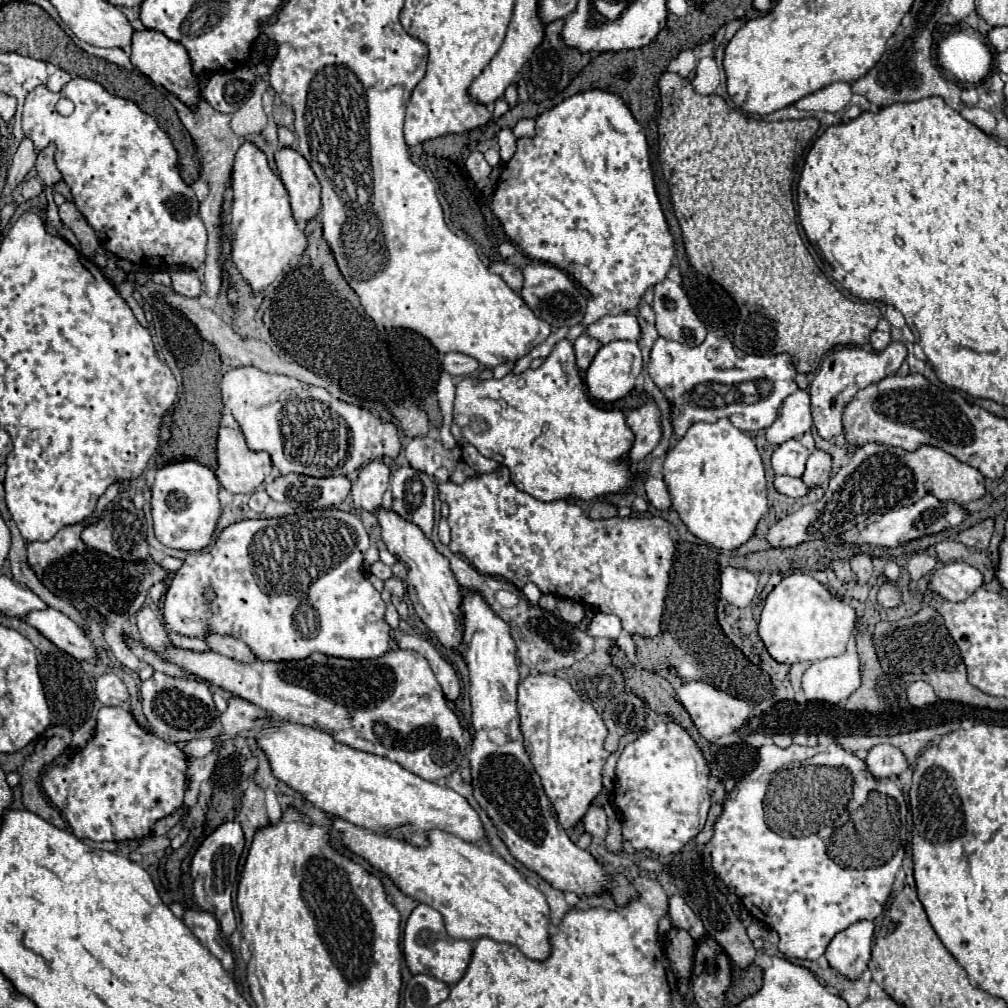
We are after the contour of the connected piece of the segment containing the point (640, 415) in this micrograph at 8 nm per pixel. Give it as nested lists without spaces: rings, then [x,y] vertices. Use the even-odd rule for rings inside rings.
[[[648,401],[640,409],[634,409],[626,415],[628,427],[634,433],[634,443],[628,453],[624,453],[622,461],[632,465],[642,461],[660,441],[662,437],[662,425],[660,425],[660,411],[654,401]]]

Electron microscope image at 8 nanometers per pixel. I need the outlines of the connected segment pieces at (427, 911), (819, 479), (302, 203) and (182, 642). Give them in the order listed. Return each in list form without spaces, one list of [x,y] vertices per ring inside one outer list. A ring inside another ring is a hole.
[[[420,903],[410,913],[406,927],[404,927],[404,957],[406,957],[408,969],[414,975],[426,973],[452,987],[464,975],[464,971],[470,963],[470,957],[472,957],[472,949],[474,949],[474,945],[470,941],[458,941],[458,939],[452,939],[446,935],[442,915],[436,909],[432,909],[430,905]]]
[[[814,451],[808,457],[806,471],[802,475],[804,485],[808,485],[808,489],[820,487],[824,481],[828,481],[830,469],[832,469],[832,457],[826,451]]]
[[[278,149],[276,165],[282,183],[290,193],[292,215],[298,223],[308,223],[320,215],[320,183],[308,161],[296,149]]]
[[[168,633],[172,643],[182,647],[182,649],[190,649],[190,651],[210,651],[208,643],[204,639],[192,639],[192,637],[182,637],[182,635],[176,635],[176,633]]]

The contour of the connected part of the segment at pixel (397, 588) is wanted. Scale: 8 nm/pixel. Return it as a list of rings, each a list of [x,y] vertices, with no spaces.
[[[390,577],[390,579],[386,579],[384,581],[384,589],[388,589],[392,595],[396,595],[396,597],[402,597],[404,595],[404,583],[402,583],[402,579],[398,579],[398,577]]]

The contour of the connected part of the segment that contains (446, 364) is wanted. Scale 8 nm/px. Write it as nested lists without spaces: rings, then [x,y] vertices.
[[[448,353],[442,361],[442,367],[454,377],[466,377],[466,375],[476,373],[480,363],[474,357],[464,355],[464,353]]]

